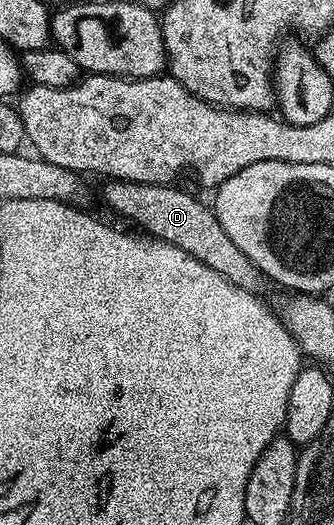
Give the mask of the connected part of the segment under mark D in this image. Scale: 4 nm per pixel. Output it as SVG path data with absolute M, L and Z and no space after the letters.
M111 179L103 184L106 184L102 188L103 202L124 219L131 220L135 229L184 250L244 290L257 293L258 287L264 284L262 271L244 254L244 250L240 250L240 246L236 246L236 242L232 242L232 238L228 238L228 234L224 234L224 226L220 226L213 207L207 201L205 204L192 193L168 184L137 184Z

